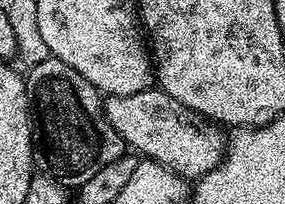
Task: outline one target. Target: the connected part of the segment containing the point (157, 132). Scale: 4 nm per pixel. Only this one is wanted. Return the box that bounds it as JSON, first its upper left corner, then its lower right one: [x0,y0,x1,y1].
[102,86,224,182]

